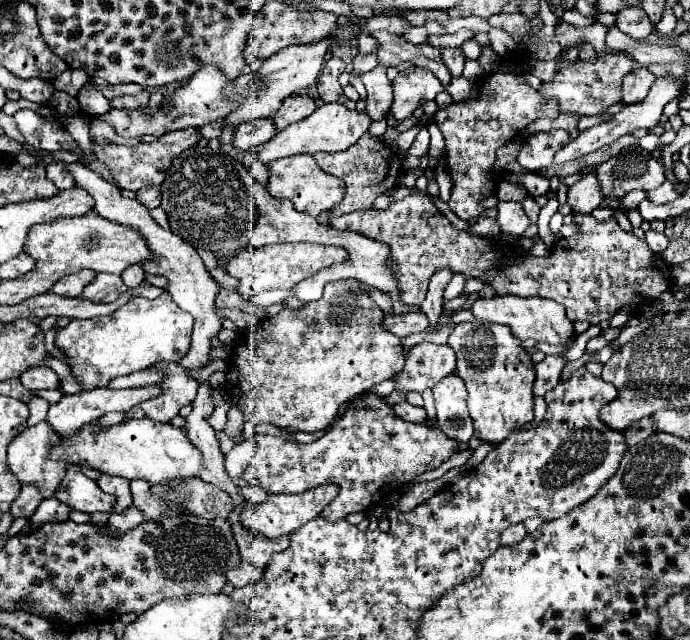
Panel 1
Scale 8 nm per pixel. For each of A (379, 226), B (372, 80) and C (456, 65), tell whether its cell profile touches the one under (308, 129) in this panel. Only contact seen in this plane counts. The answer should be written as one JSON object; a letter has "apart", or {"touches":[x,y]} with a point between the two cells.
{"A":"apart","B":{"touches":[368,116]},"C":"apart"}

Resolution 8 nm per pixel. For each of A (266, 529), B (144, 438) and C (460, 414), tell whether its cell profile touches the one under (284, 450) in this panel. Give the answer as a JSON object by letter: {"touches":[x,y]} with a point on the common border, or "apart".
{"A":{"touches":[312,488]},"B":"apart","C":{"touches":[446,436]}}

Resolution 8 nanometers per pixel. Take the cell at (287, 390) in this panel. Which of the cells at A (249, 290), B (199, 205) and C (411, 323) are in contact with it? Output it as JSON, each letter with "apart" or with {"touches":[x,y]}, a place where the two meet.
{"A":"apart","B":{"touches":[332,282]},"C":{"touches":[386,330]}}

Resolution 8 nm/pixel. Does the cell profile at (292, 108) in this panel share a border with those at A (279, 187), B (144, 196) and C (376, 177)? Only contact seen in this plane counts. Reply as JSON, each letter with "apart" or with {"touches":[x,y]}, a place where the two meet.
{"A":"apart","B":"apart","C":"apart"}

